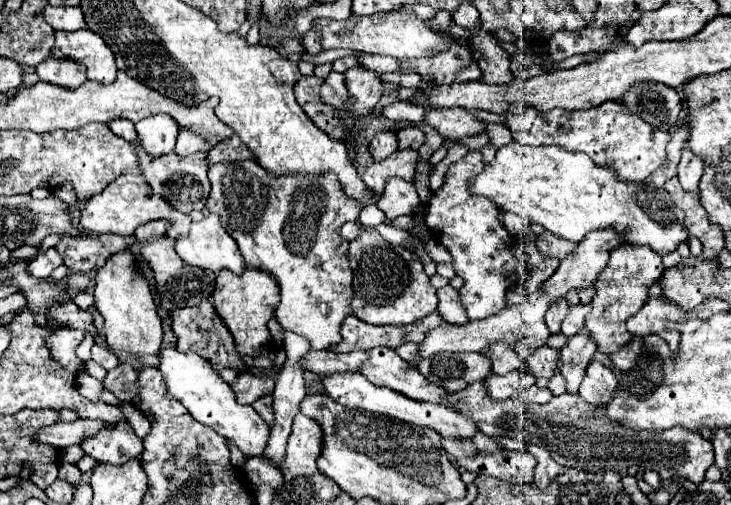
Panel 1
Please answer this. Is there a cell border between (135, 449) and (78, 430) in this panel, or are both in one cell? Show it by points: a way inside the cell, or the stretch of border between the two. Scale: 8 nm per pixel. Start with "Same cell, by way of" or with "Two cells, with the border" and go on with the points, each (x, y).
Two cells, with the border (81, 446), (83, 444), (83, 441), (86, 441), (88, 438), (94, 438), (94, 436), (98, 435), (102, 430), (112, 428), (114, 424)

